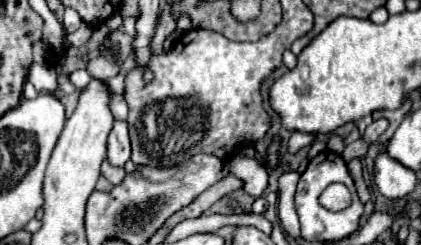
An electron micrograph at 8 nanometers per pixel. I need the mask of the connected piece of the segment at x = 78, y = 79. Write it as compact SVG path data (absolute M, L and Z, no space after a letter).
M82 67L82 69L76 69L72 75L70 75L70 81L78 87L78 89L84 89L88 83L90 83L90 73L88 73L88 69L86 67Z

